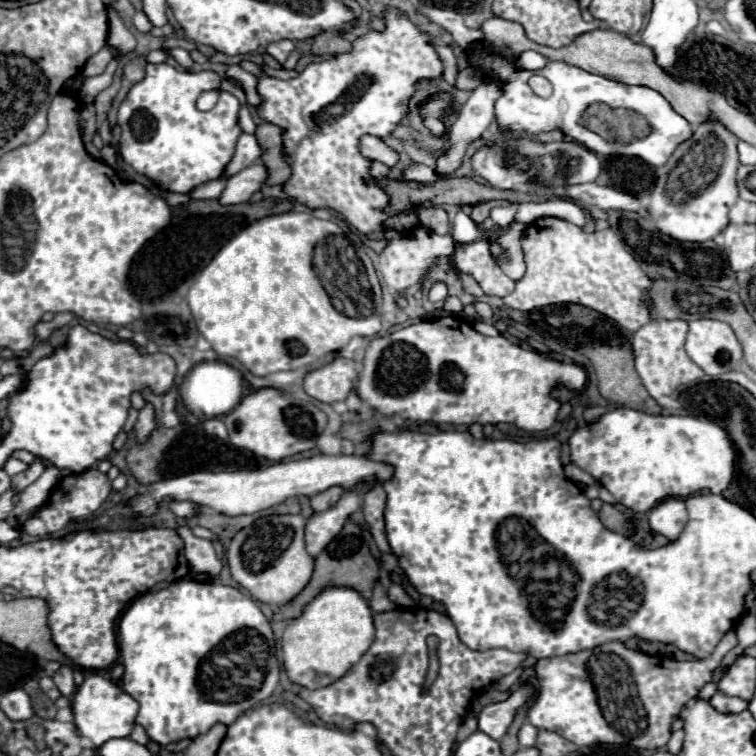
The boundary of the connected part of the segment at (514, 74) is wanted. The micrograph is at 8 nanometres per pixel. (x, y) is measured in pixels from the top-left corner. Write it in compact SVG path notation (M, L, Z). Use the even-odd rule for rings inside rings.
M475 44L467 50L469 54L469 62L483 68L487 78L499 80L503 82L503 94L495 104L495 116L497 122L503 130L507 132L527 132L527 134L539 134L539 132L547 132L547 130L563 130L565 136L569 136L571 140L583 144L585 148L601 154L601 156L609 156L609 154L623 154L623 156L637 156L641 160L645 160L651 166L663 166L669 156L673 154L673 150L677 148L677 144L685 142L687 138L691 138L693 134L693 126L681 118L679 114L673 112L673 108L669 106L669 102L655 90L645 88L645 86L627 86L615 80L607 80L603 76L597 74L589 74L581 68L563 64L563 62L549 62L543 70L539 70L541 76L545 76L551 86L553 86L553 94L549 98L541 98L537 96L527 80L531 76L531 72L527 70L517 70L515 62L509 62L501 56L493 56L489 54L483 44ZM591 104L607 104L609 108L625 108L625 110L633 110L637 114L641 114L647 124L651 126L651 132L645 138L633 138L627 144L621 142L609 142L605 138L601 138L599 134L591 132L587 126L581 124L583 114L587 112L587 108Z

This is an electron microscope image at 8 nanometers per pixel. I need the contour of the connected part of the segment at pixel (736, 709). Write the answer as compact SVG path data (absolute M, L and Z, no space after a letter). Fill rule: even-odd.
M717 692L711 699L711 705L723 714L736 714L747 709L747 701L739 697L729 697ZM716 701L724 707L716 707Z

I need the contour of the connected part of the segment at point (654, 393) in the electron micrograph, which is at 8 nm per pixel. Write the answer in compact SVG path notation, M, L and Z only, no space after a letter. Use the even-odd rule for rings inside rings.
M661 320L661 322L649 322L645 324L635 336L633 336L633 356L635 356L635 368L637 374L651 394L651 398L659 400L661 396L669 396L679 386L695 384L703 378L703 370L685 354L683 342L687 334L687 322L685 320Z

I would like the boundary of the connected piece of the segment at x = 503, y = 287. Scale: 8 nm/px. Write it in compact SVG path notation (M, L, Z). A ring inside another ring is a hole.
M457 250L455 262L463 274L475 278L475 282L487 296L505 298L515 290L515 282L503 274L503 270L491 260L491 256L465 256L463 250Z

